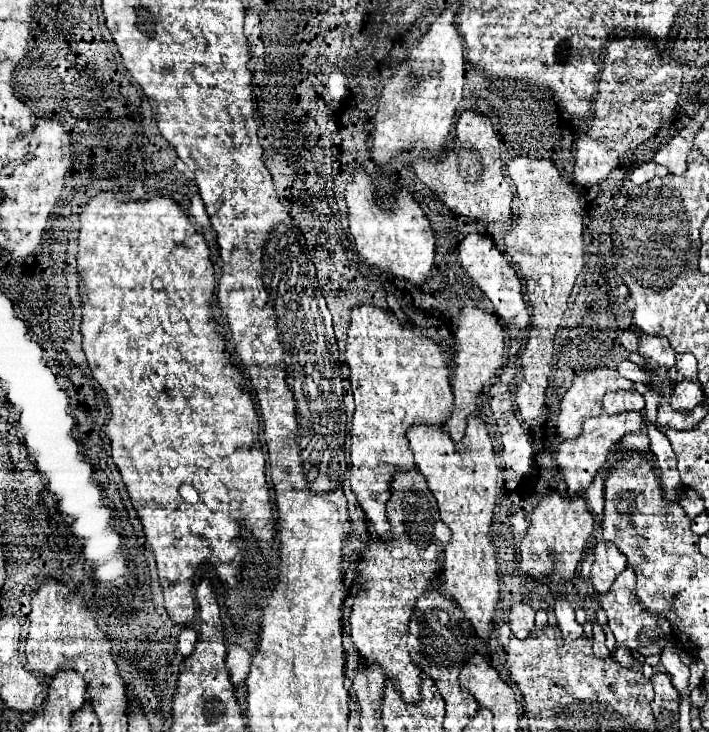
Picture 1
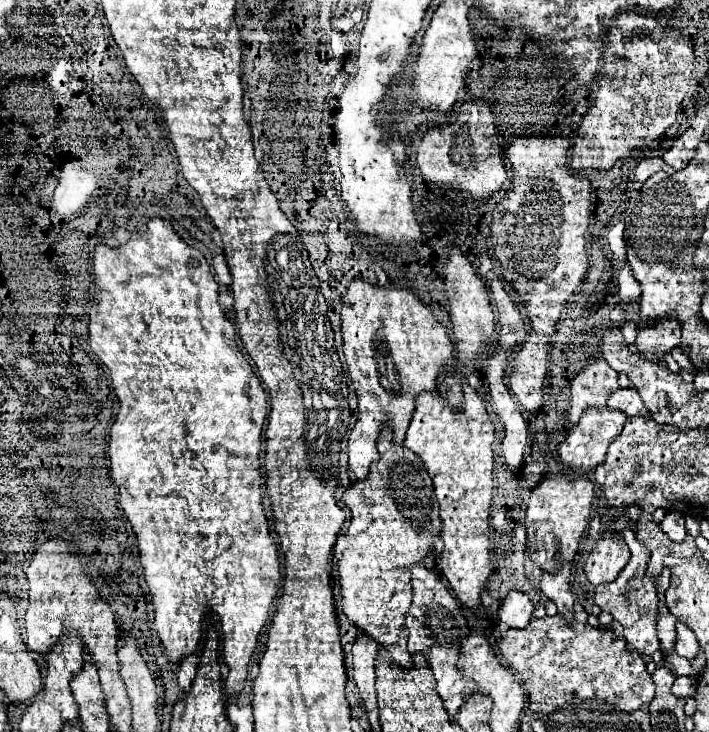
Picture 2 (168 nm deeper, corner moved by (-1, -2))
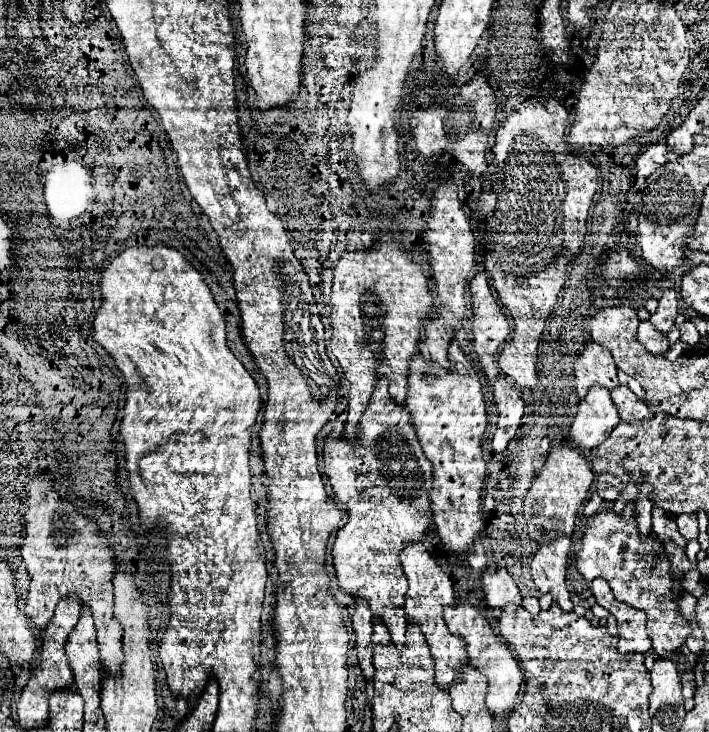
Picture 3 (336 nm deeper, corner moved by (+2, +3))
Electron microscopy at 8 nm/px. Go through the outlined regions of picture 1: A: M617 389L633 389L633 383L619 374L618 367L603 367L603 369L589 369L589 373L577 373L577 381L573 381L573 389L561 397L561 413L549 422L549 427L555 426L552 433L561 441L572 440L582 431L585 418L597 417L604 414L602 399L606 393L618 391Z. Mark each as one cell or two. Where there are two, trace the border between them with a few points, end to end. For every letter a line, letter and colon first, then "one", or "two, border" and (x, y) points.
A: one

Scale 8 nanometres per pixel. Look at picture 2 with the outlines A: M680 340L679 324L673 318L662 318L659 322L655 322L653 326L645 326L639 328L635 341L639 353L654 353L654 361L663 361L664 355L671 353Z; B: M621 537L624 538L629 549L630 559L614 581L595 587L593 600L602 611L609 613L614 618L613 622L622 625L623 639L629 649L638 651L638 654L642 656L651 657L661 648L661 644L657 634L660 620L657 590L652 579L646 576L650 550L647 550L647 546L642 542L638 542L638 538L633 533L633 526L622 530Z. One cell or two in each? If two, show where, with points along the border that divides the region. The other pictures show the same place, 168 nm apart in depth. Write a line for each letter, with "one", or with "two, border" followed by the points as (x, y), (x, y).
A: one
B: one

